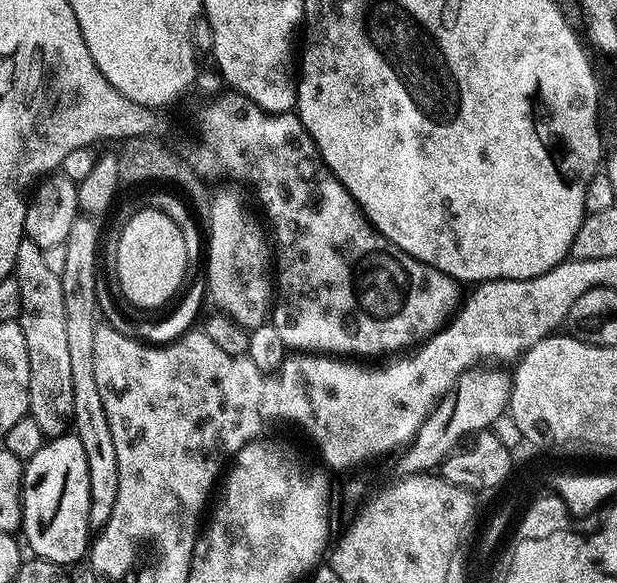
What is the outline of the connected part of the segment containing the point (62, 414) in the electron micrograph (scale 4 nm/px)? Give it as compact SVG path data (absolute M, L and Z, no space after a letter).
M27 238L18 246L14 288L20 302L18 323L22 338L26 338L26 358L30 358L28 411L44 436L47 432L58 432L63 436L69 431L72 403L77 403L78 397L72 385L70 349L66 343L66 302L62 298L62 282L60 274L49 271L43 254L44 249Z

